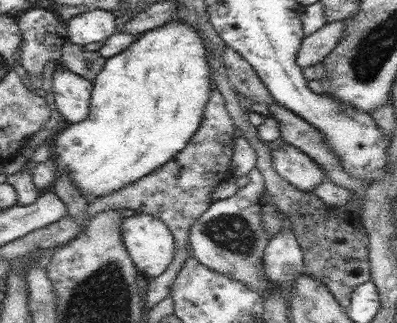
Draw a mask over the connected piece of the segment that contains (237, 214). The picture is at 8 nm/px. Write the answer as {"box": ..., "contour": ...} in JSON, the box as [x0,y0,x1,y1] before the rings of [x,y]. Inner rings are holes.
{"box":[189,168,275,297],"contour":[[[258,168],[250,171],[248,176],[250,181],[246,186],[239,188],[230,198],[214,200],[208,211],[192,224],[189,233],[192,249],[190,257],[194,257],[200,264],[212,270],[246,283],[250,289],[265,297],[275,287],[270,279],[266,279],[261,268],[266,244],[270,242],[270,235],[266,233],[260,218],[260,195],[266,187],[264,177]]]}

